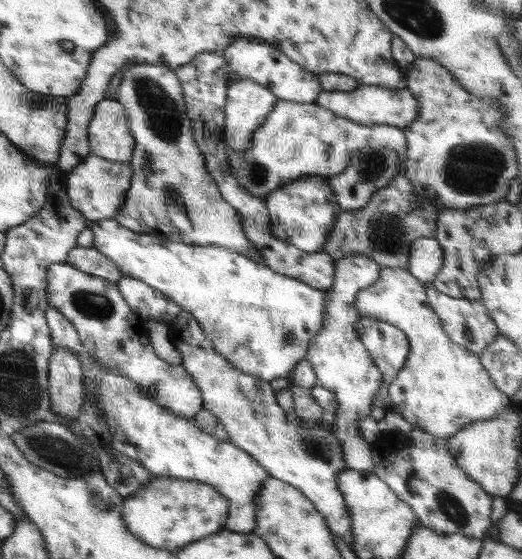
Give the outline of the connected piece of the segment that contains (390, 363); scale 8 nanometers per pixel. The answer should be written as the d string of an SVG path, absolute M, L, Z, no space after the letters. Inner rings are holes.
M373 317L358 320L355 330L382 374L383 384L374 396L372 406L389 408L389 385L400 374L400 369L405 365L409 355L407 335L391 323Z

